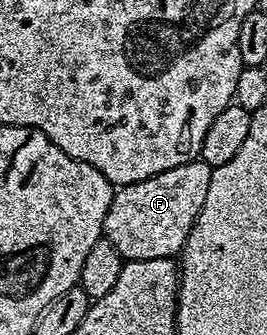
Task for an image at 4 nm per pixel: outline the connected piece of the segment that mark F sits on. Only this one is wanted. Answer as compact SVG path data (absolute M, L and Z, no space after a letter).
M199 159L160 171L160 175L152 175L152 179L144 179L135 185L115 188L102 228L105 240L110 241L126 261L177 258L186 246L194 220L204 207L211 179L211 162Z

